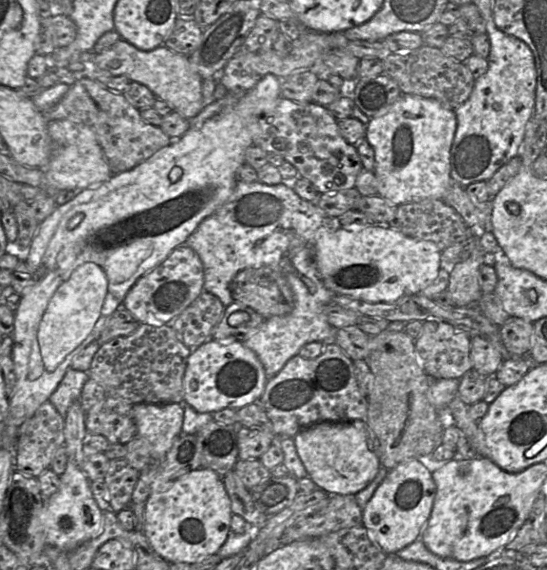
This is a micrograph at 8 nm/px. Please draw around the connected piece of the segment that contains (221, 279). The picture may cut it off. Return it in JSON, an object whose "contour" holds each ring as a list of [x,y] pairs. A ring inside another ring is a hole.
{"contour":[[[238,180],[228,200],[205,218],[184,243],[197,253],[203,264],[204,290],[218,297],[224,307],[234,302],[230,284],[237,273],[245,268],[269,266],[281,272],[287,279],[294,294],[292,311],[266,319],[242,341],[257,355],[268,378],[278,374],[292,357],[298,355],[304,345],[315,341],[324,344],[334,342],[338,328],[327,321],[325,306],[332,302],[335,293],[325,286],[315,259],[316,232],[321,227],[327,227],[329,218],[316,203],[302,199],[283,183],[266,185],[259,181],[246,183]]]}

